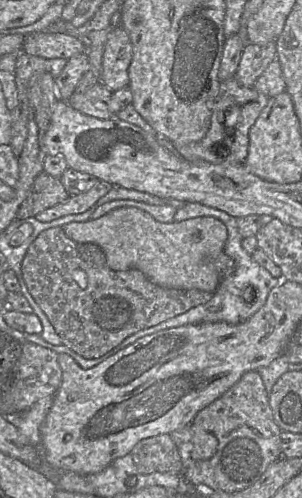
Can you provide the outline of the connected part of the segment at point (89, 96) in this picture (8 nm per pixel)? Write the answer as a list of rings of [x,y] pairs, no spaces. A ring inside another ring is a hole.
[[[97,83],[85,92],[73,92],[66,102],[83,114],[108,120],[115,117],[108,108],[112,93],[105,85]]]

